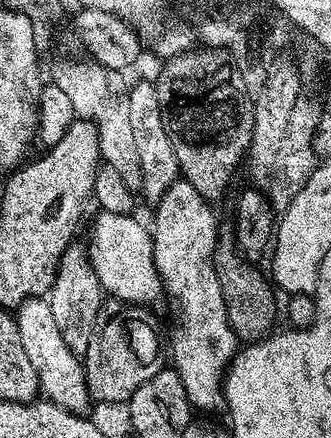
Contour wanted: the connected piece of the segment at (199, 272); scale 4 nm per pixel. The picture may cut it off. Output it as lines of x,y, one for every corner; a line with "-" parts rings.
180,179
170,185
154,209
155,217
151,222
154,263
163,280
166,296
171,296
179,312
173,368
181,383
185,383
185,395
191,406
196,410
204,409
207,412
204,414
211,415
214,409
224,408
223,379
241,345
226,317
225,300
214,270
219,234
214,208
191,183

